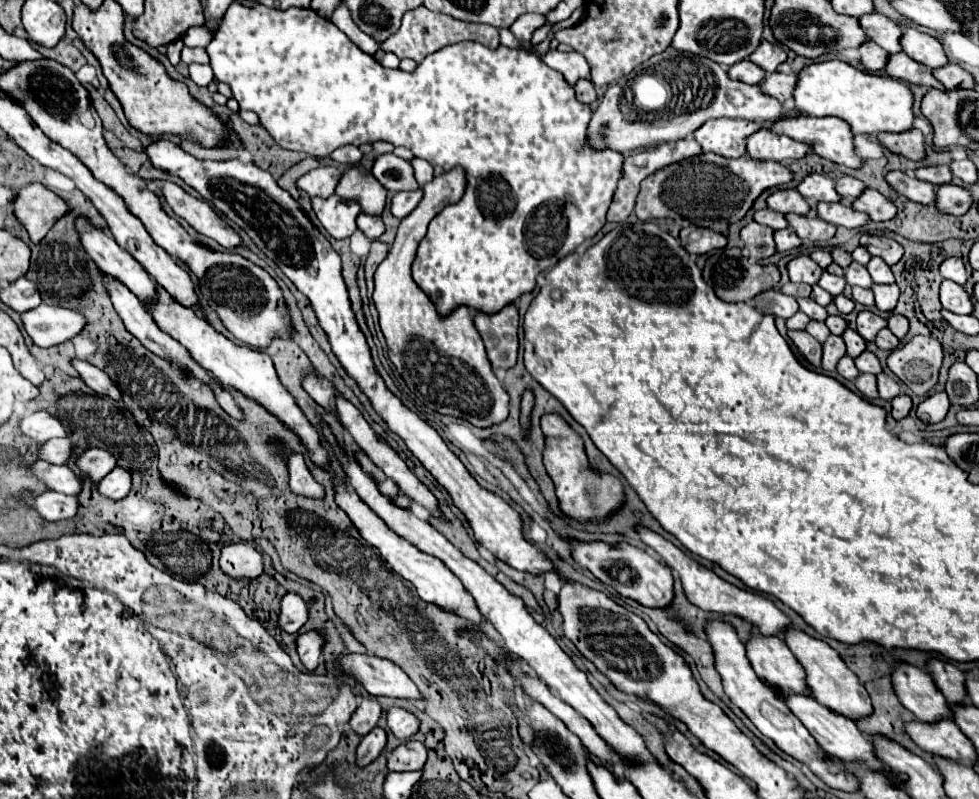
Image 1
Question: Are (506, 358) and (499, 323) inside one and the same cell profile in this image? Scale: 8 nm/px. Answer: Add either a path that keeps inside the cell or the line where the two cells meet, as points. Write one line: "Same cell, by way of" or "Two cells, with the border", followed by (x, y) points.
Same cell, by way of (501, 340)

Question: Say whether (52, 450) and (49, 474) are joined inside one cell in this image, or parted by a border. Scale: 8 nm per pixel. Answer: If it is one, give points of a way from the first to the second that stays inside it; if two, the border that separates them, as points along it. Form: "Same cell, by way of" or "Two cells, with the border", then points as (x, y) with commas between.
Two cells, with the border (40, 460), (45, 460), (49, 463), (54, 463), (55, 465), (67, 464)

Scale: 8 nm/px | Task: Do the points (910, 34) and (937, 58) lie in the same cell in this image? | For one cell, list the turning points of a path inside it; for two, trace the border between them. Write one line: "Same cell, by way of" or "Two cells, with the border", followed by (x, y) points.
Same cell, by way of (925, 44)

